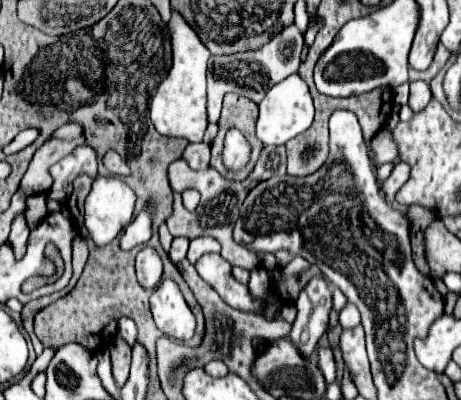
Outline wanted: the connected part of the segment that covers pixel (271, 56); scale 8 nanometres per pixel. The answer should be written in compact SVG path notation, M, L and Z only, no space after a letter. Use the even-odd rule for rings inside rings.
M292 24L290 28L284 28L282 32L278 32L278 36L274 36L262 48L246 50L246 52L238 52L238 54L228 54L228 56L212 56L208 68L212 70L210 76L214 76L212 78L214 82L210 86L212 88L234 86L234 92L238 92L238 94L242 94L254 102L260 102L270 86L278 84L280 80L298 72L302 46L304 46L304 36L298 30L298 26Z

